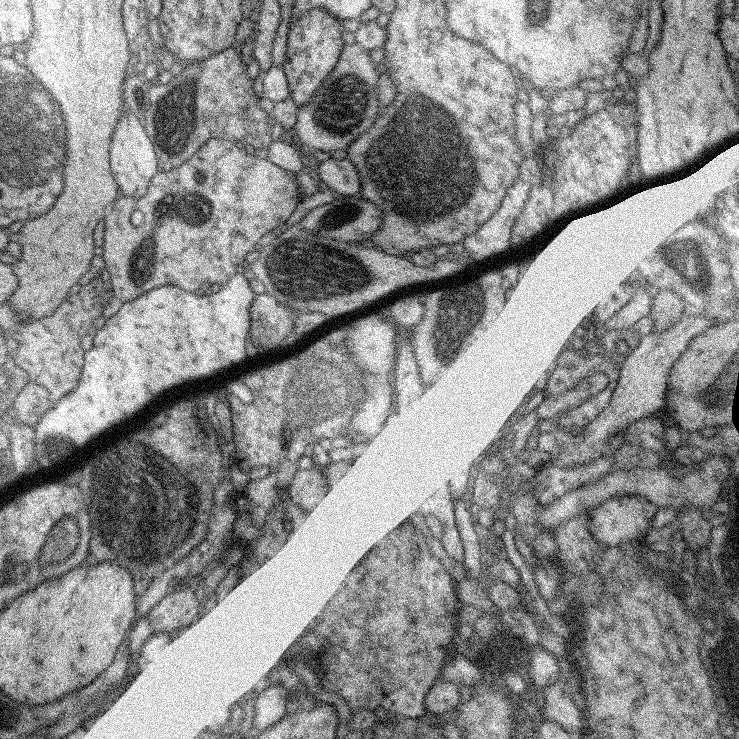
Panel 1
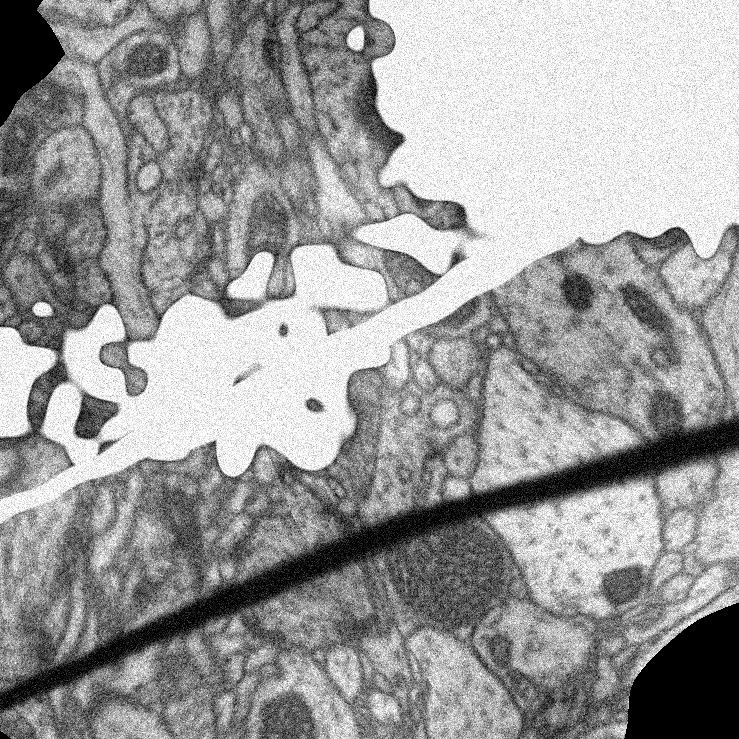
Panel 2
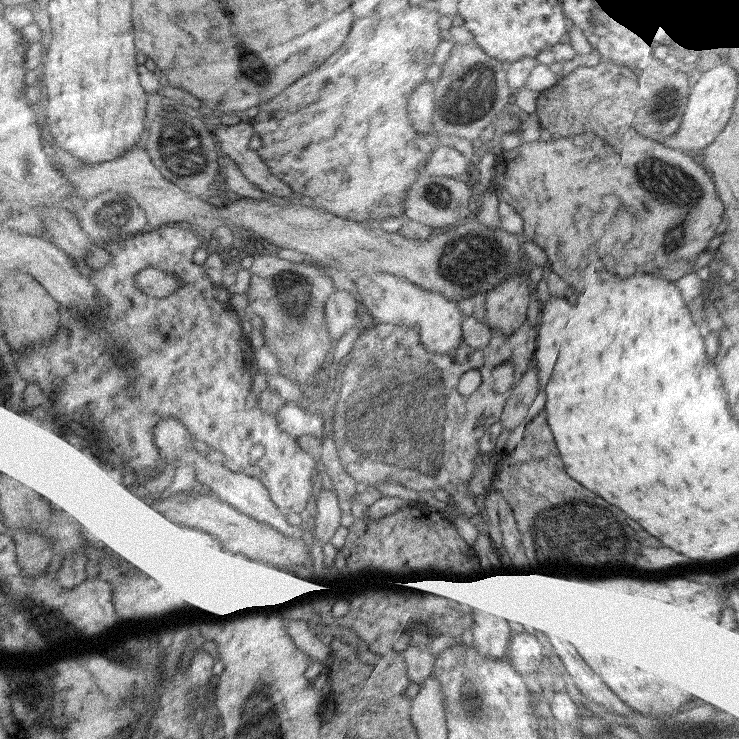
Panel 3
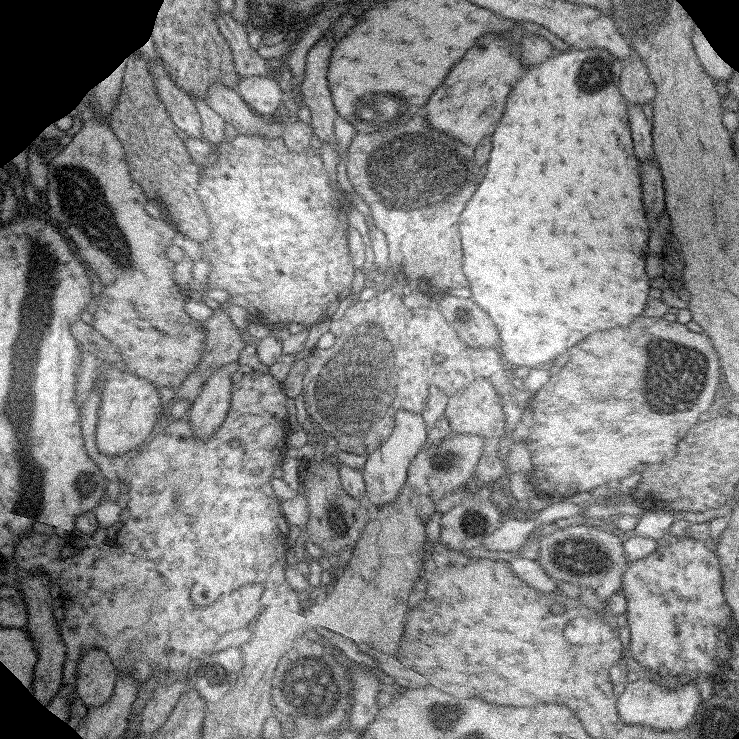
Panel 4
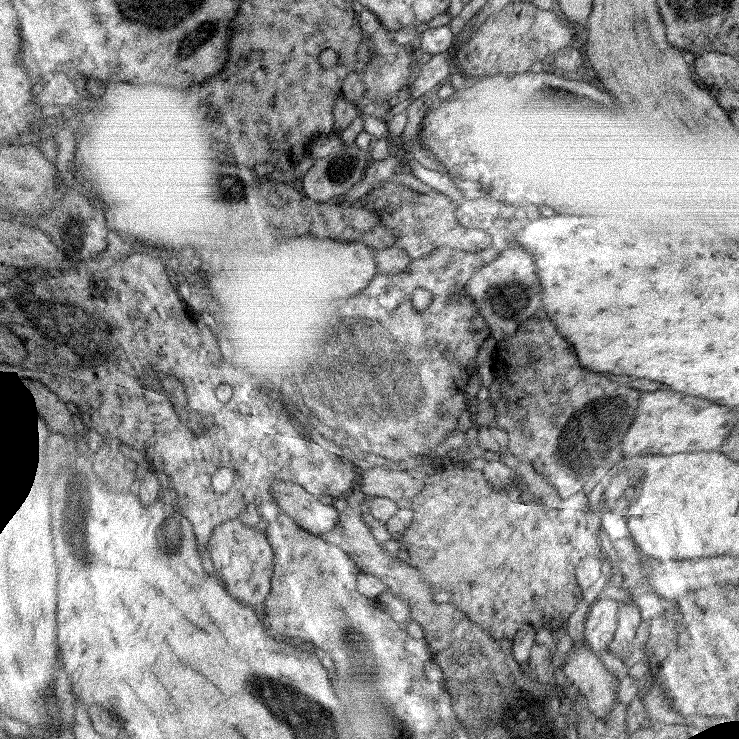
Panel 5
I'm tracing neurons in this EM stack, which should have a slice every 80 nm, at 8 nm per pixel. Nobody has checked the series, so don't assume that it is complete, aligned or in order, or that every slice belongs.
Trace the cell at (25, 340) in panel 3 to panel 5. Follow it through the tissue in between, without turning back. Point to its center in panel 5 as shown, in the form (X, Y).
(0, 342)

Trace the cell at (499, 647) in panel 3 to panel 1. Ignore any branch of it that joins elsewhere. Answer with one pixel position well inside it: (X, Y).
(270, 706)

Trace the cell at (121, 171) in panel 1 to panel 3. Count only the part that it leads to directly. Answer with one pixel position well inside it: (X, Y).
(710, 102)

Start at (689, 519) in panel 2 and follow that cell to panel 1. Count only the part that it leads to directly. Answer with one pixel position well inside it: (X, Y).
(33, 400)

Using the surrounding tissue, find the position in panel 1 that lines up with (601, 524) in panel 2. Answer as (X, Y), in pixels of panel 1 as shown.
(104, 416)

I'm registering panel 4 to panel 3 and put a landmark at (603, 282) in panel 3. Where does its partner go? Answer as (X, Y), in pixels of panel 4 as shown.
(558, 344)

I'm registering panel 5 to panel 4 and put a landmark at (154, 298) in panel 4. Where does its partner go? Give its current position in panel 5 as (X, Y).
(343, 612)

